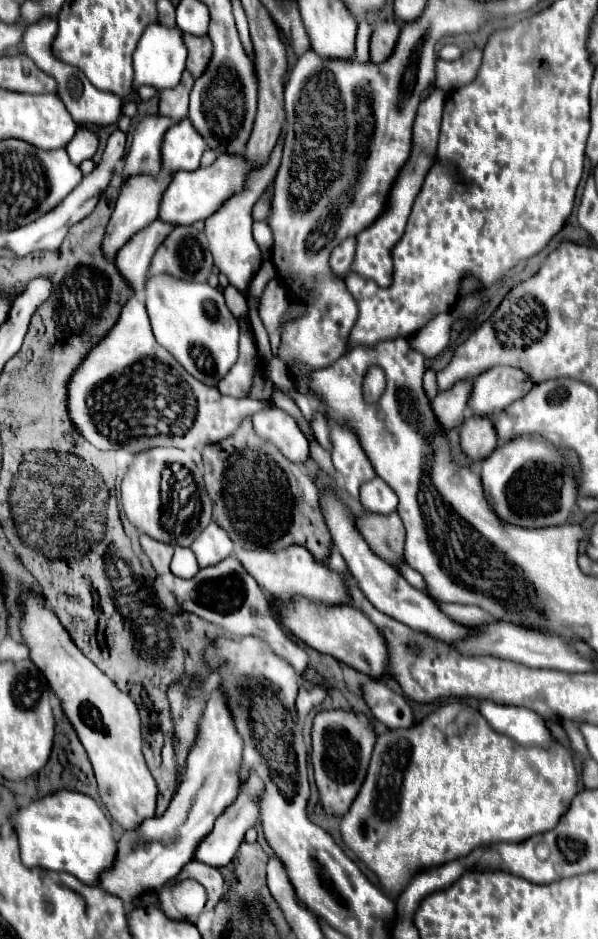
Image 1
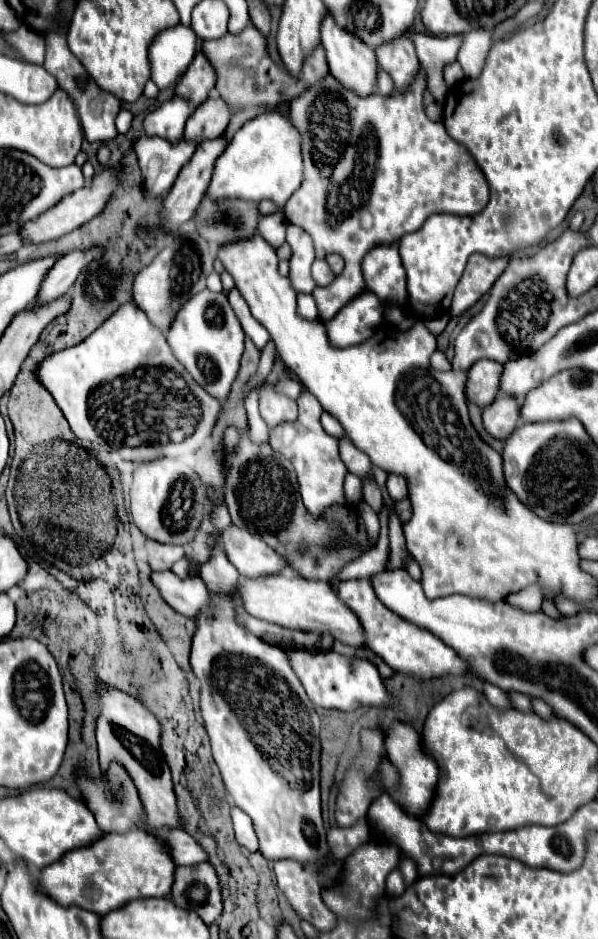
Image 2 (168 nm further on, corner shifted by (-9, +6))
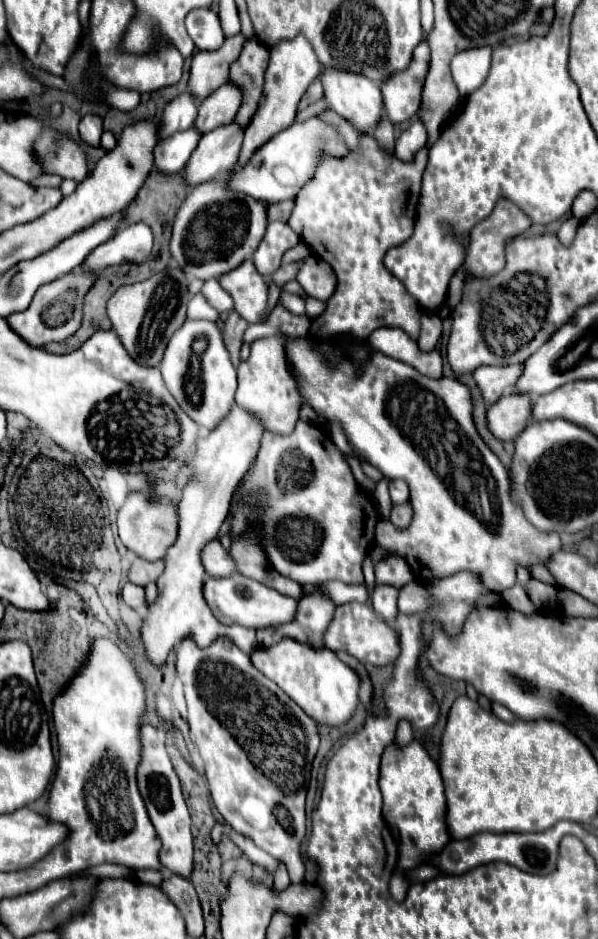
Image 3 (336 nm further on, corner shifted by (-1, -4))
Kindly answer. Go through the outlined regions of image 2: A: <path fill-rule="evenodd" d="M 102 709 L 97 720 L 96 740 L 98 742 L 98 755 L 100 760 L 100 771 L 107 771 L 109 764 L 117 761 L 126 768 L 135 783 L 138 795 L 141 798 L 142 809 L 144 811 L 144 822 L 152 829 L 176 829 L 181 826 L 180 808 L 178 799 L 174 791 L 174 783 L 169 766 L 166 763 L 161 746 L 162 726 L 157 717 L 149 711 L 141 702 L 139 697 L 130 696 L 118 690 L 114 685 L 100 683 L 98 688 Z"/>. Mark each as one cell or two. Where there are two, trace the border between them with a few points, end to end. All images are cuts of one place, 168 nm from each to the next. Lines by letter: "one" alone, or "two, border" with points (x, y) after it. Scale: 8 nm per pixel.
A: one

